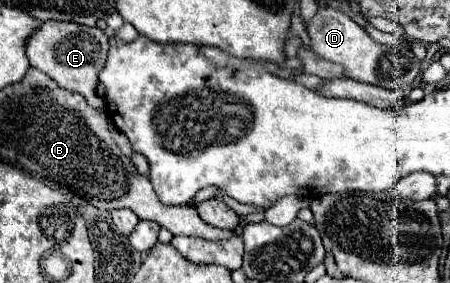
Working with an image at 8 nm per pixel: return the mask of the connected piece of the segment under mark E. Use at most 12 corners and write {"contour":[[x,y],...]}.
{"contour":[[43,21],[25,43],[31,67],[105,109],[95,89],[101,29]]}

